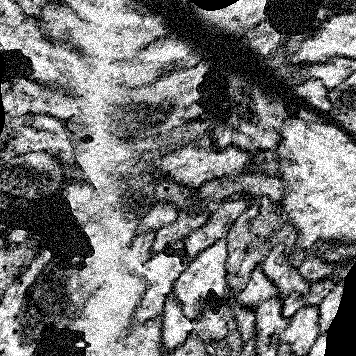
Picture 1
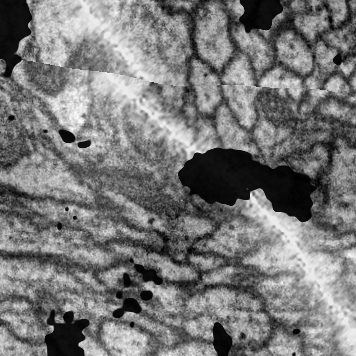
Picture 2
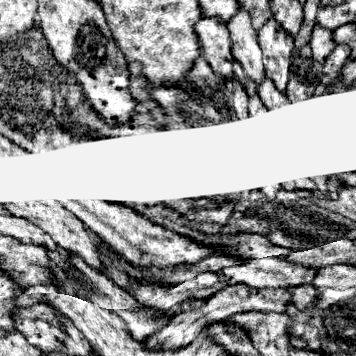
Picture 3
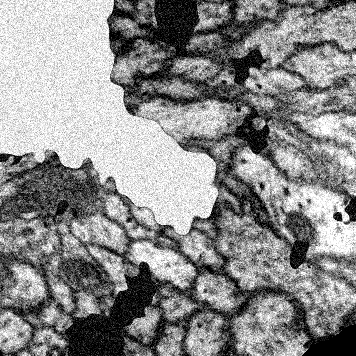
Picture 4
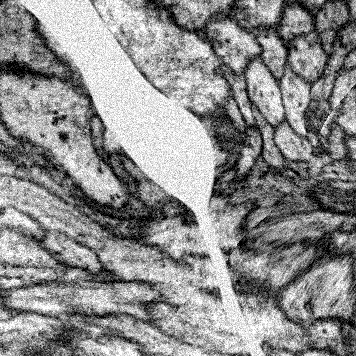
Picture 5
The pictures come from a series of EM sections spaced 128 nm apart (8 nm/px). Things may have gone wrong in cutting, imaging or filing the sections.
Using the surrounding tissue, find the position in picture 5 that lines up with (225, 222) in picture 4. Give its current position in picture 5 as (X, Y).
(202, 89)

